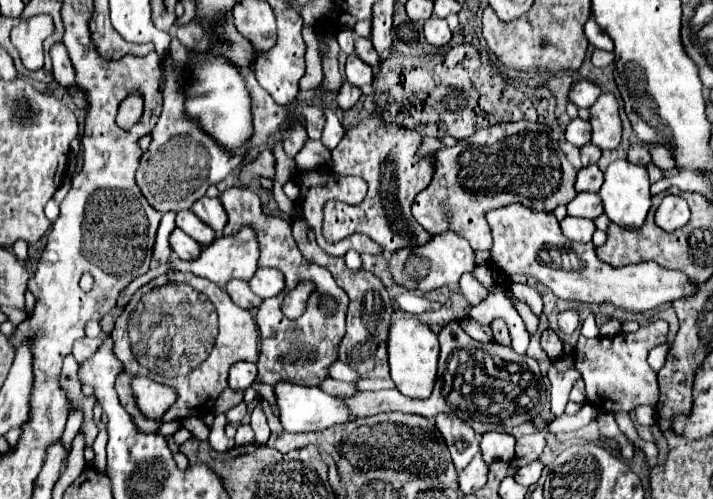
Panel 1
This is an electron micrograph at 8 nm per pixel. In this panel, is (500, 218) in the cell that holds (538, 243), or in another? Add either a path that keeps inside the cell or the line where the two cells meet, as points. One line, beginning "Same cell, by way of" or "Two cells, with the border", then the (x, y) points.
Same cell, by way of (524, 223)

